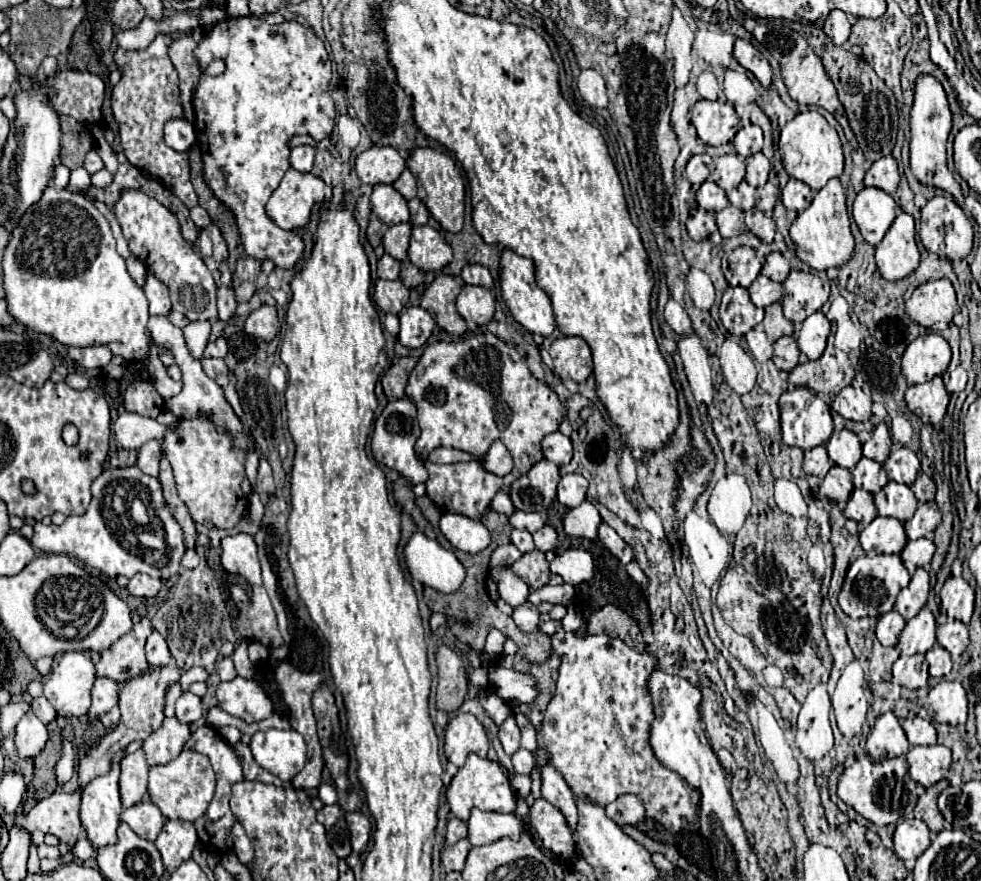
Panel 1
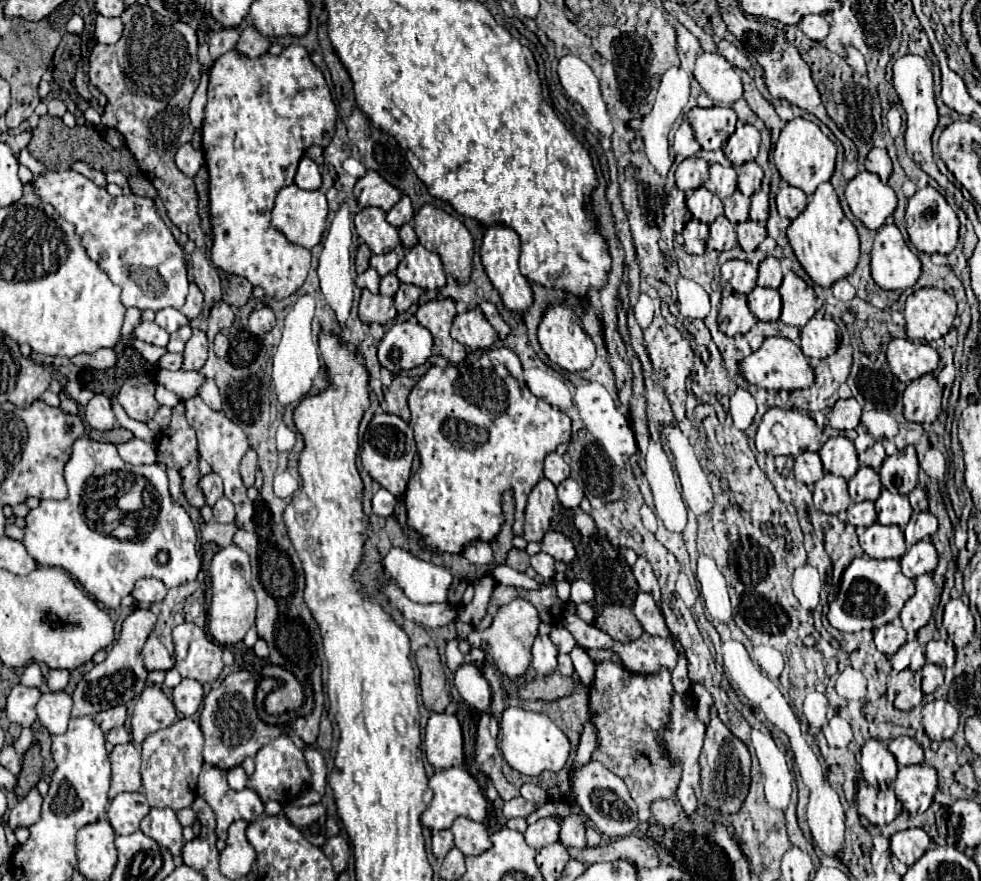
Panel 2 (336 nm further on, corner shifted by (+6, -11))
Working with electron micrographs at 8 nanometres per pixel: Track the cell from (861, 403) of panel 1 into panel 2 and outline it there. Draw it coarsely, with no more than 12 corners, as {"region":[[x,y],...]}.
{"region":[[837,400],[827,418],[837,430],[857,428],[861,406]]}

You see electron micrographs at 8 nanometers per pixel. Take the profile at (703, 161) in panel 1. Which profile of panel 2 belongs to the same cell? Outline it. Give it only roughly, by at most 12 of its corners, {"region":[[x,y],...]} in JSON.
{"region":[[687,158],[677,166],[677,188],[697,190],[709,176],[703,158]]}

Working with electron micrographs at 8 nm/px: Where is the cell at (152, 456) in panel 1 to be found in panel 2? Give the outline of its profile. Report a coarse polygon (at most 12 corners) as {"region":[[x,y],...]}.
{"region":[[139,438],[117,444],[129,464],[155,464],[155,448]]}

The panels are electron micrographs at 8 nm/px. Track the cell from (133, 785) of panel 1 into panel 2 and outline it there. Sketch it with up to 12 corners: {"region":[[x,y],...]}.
{"region":[[135,744],[109,754],[111,790],[141,790],[141,754]]}

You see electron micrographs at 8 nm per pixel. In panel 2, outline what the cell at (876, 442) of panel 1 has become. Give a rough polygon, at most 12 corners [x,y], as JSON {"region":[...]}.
{"region":[[881,442],[859,454],[859,464],[875,472],[885,460]]}

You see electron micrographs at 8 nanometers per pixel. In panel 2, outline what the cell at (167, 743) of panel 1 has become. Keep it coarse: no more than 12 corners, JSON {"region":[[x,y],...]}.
{"region":[[147,686],[131,714],[133,742],[171,726],[177,710]]}

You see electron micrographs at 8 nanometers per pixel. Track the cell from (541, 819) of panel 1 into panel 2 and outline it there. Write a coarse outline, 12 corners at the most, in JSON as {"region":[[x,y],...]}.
{"region":[[539,818],[525,830],[533,848],[559,840],[559,822]]}

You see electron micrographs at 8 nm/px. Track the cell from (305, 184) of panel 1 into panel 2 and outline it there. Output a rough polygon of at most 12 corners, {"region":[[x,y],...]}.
{"region":[[295,184],[279,190],[271,226],[311,250],[327,200]]}

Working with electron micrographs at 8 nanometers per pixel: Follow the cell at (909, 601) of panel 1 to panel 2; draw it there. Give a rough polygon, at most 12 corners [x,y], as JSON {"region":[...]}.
{"region":[[931,574],[915,578],[915,596],[901,610],[909,638],[923,628],[935,604]]}

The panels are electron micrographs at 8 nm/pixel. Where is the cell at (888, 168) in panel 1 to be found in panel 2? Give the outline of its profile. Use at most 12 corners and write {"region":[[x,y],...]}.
{"region":[[871,148],[865,170],[883,182],[893,170],[885,148]]}

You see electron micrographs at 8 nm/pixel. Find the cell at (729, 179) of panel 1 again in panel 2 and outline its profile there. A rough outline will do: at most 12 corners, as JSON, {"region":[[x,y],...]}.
{"region":[[711,164],[705,188],[721,200],[737,190],[731,166]]}

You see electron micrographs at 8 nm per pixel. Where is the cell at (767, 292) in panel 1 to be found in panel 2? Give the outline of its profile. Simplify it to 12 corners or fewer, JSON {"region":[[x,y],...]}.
{"region":[[753,288],[749,308],[763,322],[781,316],[781,296],[773,288]]}

